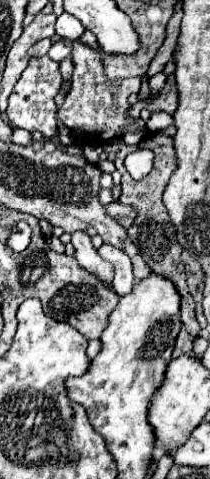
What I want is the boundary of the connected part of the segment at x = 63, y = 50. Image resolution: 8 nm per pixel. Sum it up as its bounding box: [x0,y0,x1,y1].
[48,40,72,62]

